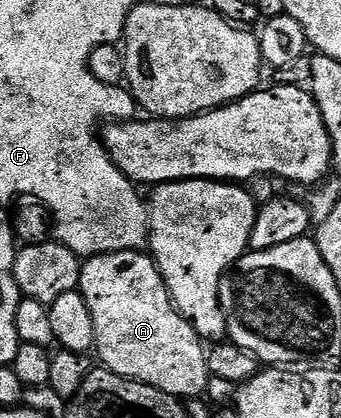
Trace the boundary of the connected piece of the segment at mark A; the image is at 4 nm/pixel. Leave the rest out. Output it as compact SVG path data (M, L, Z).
M124 250L118 254L103 254L100 258L88 259L81 267L79 292L83 300L87 300L87 308L91 312L91 324L95 328L95 354L101 357L100 365L104 369L120 378L159 388L178 400L197 398L208 388L211 367L203 339L174 308L173 297L169 295L157 263L148 253Z

